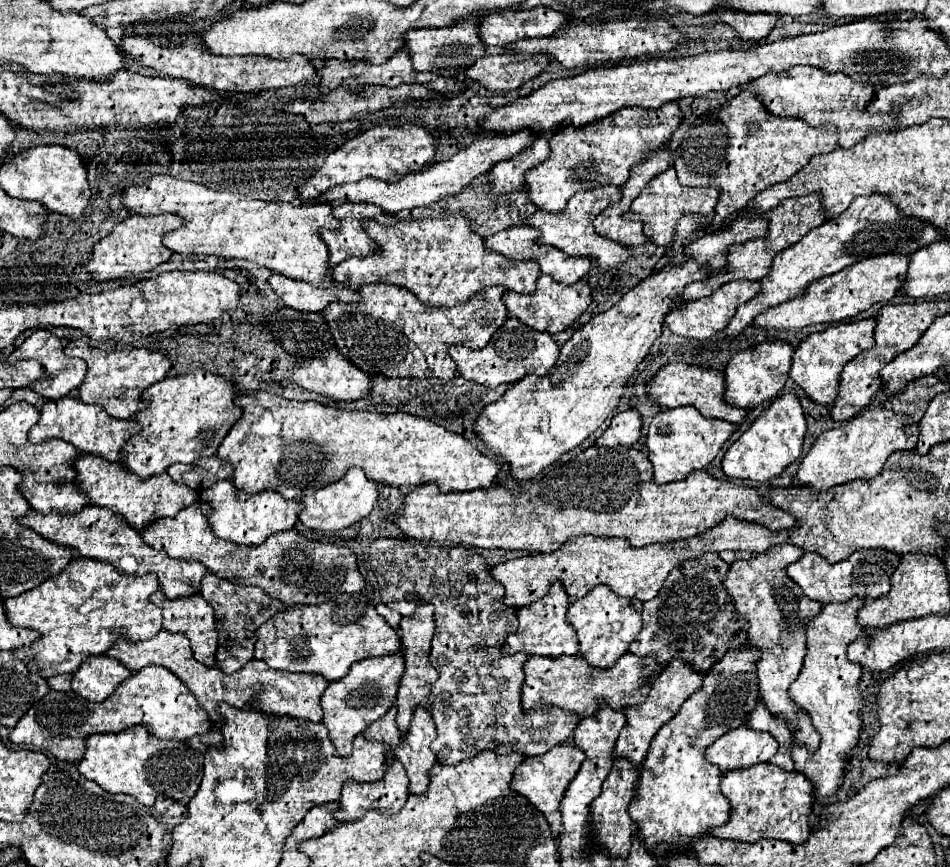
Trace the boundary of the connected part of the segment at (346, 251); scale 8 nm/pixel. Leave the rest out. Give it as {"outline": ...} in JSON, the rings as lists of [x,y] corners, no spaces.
{"outline":[[[344,202],[334,208],[334,216],[340,220],[340,230],[320,230],[320,238],[328,246],[328,266],[334,268],[346,256],[366,256],[376,250],[376,244],[370,242],[364,232],[360,218],[374,218],[382,224],[394,224],[396,218],[384,214],[378,206],[372,204],[352,204]]]}

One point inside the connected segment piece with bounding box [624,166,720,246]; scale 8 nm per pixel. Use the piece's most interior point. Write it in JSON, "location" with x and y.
{"location":[660,205]}

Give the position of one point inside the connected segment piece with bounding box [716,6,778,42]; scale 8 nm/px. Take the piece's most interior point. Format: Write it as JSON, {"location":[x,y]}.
{"location":[753,27]}

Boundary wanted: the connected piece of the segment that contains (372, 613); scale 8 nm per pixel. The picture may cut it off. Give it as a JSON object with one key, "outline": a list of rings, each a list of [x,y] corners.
{"outline":[[[340,594],[336,600],[330,600],[320,606],[294,606],[292,610],[278,612],[274,618],[266,620],[258,632],[258,640],[254,644],[254,658],[264,660],[274,670],[284,672],[306,672],[320,674],[328,682],[340,680],[348,674],[348,668],[364,658],[372,656],[388,656],[402,650],[402,642],[398,632],[374,610],[374,604],[368,602],[364,594]]]}

